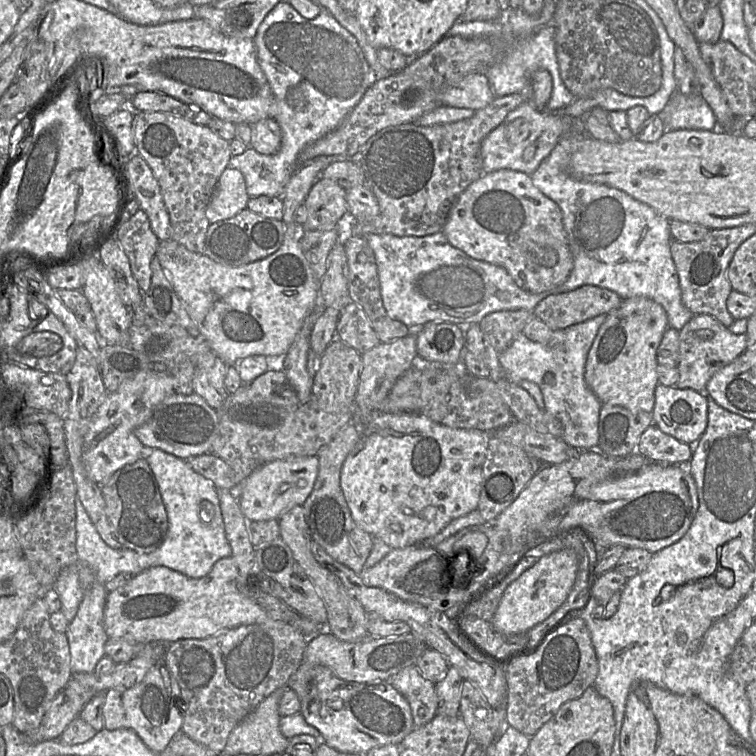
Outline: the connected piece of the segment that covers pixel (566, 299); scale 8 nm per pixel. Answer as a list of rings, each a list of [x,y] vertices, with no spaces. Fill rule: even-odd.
[[[587,285],[546,297],[531,314],[552,331],[559,331],[596,316],[607,315],[618,308],[622,301],[623,299],[615,292]]]

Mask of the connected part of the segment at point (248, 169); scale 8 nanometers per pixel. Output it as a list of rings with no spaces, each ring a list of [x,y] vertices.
[[[283,138],[282,146],[273,155],[265,155],[254,148],[248,149],[238,156],[231,157],[228,167],[239,170],[245,179],[249,197],[277,196],[285,192],[290,178],[285,172],[285,161],[288,163],[294,156],[284,155],[283,150],[287,143]]]

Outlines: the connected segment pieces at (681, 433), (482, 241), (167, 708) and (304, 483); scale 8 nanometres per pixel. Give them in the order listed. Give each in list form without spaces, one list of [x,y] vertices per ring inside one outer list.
[[[659,384],[655,389],[652,417],[653,424],[662,432],[694,446],[707,427],[707,395]]]
[[[501,169],[482,174],[456,199],[441,232],[468,256],[504,268],[518,287],[532,294],[554,290],[573,268],[559,206],[522,172]]]
[[[157,663],[136,686],[105,692],[104,728],[133,730],[150,750],[162,752],[181,732],[183,714],[180,709],[180,698],[181,692],[177,681],[164,663]]]
[[[317,456],[289,457],[265,463],[255,469],[240,484],[230,489],[248,521],[279,519],[297,505],[303,505],[313,490],[318,475]]]

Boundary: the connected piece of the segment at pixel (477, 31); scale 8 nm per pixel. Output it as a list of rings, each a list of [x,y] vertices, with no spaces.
[[[499,19],[488,21],[457,22],[445,37],[460,36],[462,38],[486,37],[498,43],[501,57],[483,73],[489,81],[495,97],[504,97],[511,94],[523,93],[532,83],[532,76],[538,70],[547,70],[552,77],[552,92],[547,109],[550,112],[561,112],[569,106],[575,97],[563,83],[555,49],[555,26],[546,25],[529,36],[513,35],[509,25],[503,25]]]

